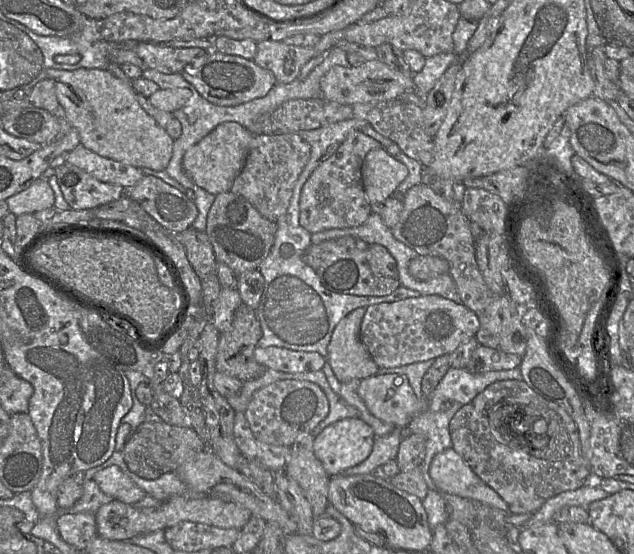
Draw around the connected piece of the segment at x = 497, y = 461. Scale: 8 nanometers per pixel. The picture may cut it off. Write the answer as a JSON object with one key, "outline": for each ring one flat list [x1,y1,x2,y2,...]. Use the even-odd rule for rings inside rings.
{"outline":[[503,380,503,381,496,381,492,384,490,384,489,386,487,386,482,392,480,392,471,402,469,402,468,404,464,405,463,407,461,407,456,414,453,416,453,418,450,421,449,424,449,432,450,432,450,436,451,436,451,441,452,441,452,448,463,458,463,460,469,465,469,467,473,470,473,472,484,482,486,483,489,487,491,487,494,491,497,492,497,494,507,503,508,507,509,507,509,512,512,514,523,514,523,513,534,513,536,512,548,499,564,492,564,491,570,491,570,490,575,490,579,487,581,487,585,480,587,478,579,478,575,472,575,470,573,469,573,465,572,465,572,461,573,459,578,459,579,458,579,451,580,451,580,439,579,439,579,432,578,432,578,428,575,424,575,422,573,421,573,419,571,418,571,416,558,404,548,401,546,399,544,399,542,396,540,396,538,393,536,393,533,389,531,389,527,383,524,380],[500,401,504,401,507,404,510,403,516,403,516,404,522,404,522,405,528,405,528,406,543,406,543,407,548,407,549,409,555,411,561,418,562,421,566,427,566,430,568,432,570,441,572,443,572,447,574,446,574,453,573,455,570,454,562,459,562,460,557,460,557,461,549,461,549,460,545,460,545,459,541,459,541,458,537,458,533,455,531,455,529,453,529,446,526,445,522,440,517,440,517,439,513,439,513,441,515,442,511,442,510,440,508,440,508,438,511,438,511,436,507,436,505,437,504,435,503,438,505,438,507,441,509,441,510,443,512,443,512,445,507,446,505,444,502,444,500,442,498,442,494,436,492,435,490,428,489,428,489,422,488,422,488,409,490,407,492,407,494,404,500,402]]}

